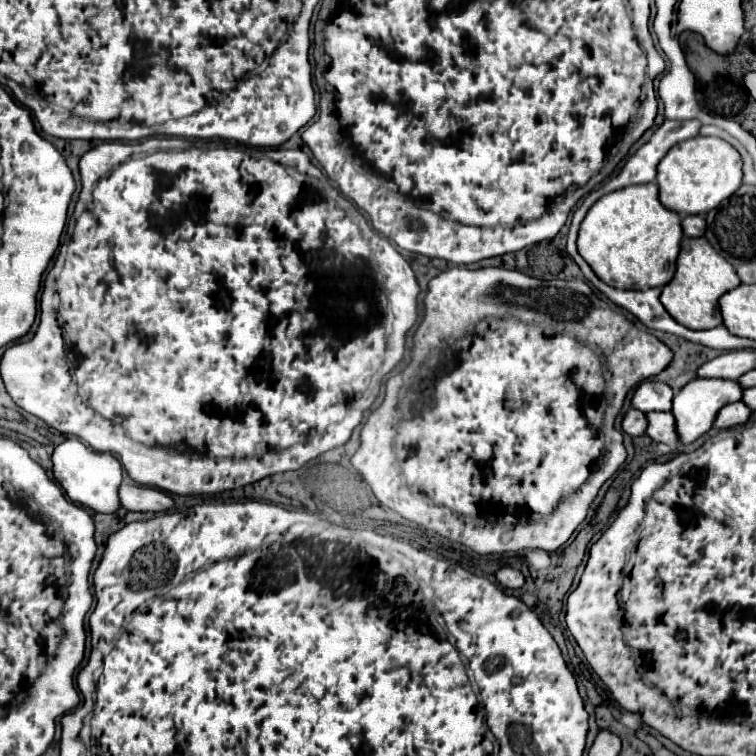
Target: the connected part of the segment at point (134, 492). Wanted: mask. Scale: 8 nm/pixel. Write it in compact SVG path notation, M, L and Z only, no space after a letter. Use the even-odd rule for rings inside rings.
M123 482L119 488L121 506L131 512L167 512L175 508L175 500L165 494L163 490L151 488L151 486L135 486L129 482Z

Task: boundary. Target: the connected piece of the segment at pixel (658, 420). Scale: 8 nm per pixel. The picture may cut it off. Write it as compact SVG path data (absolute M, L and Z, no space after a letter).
M649 412L647 420L649 420L647 436L651 436L655 442L663 442L671 448L675 448L679 444L675 418L671 412Z

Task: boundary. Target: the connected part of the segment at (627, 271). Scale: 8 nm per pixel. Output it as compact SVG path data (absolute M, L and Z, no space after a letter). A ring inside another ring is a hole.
M657 184L627 186L597 200L581 222L577 250L591 270L609 286L647 290L665 286L675 274L675 260L683 238L681 216L659 202Z

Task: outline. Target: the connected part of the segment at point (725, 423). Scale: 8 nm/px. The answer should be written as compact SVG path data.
M733 402L719 412L715 426L717 428L731 428L737 424L745 424L749 420L749 416L751 416L751 408L745 402Z

